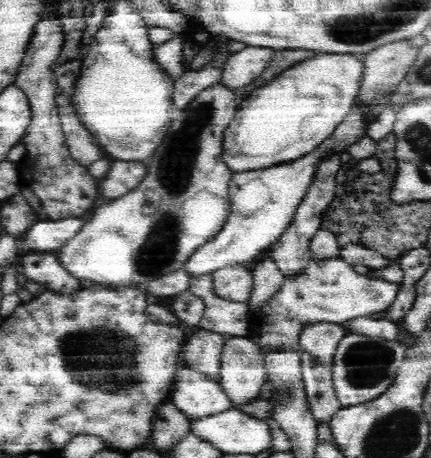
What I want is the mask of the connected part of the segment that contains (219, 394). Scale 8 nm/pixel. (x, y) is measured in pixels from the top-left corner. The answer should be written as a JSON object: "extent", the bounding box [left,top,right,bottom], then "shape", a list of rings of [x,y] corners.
{"extent":[172,364,231,420],"shape":[[[181,364],[174,386],[172,401],[190,420],[231,409],[231,400],[219,379],[207,378],[202,371]]]}

